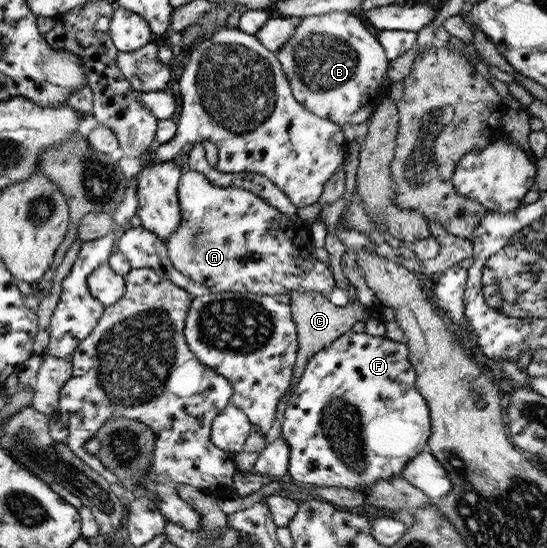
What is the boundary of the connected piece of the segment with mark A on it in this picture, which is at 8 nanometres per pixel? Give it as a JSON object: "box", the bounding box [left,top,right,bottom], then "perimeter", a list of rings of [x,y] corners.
{"box":[165,170,336,297],"perimeter":[[[192,170],[181,174],[177,190],[182,220],[178,230],[165,240],[165,244],[170,263],[184,276],[207,286],[212,293],[293,295],[298,291],[314,291],[329,297],[336,287],[328,262],[320,262],[314,256],[311,228],[298,214],[286,215],[248,190],[212,185],[203,174]]]}

